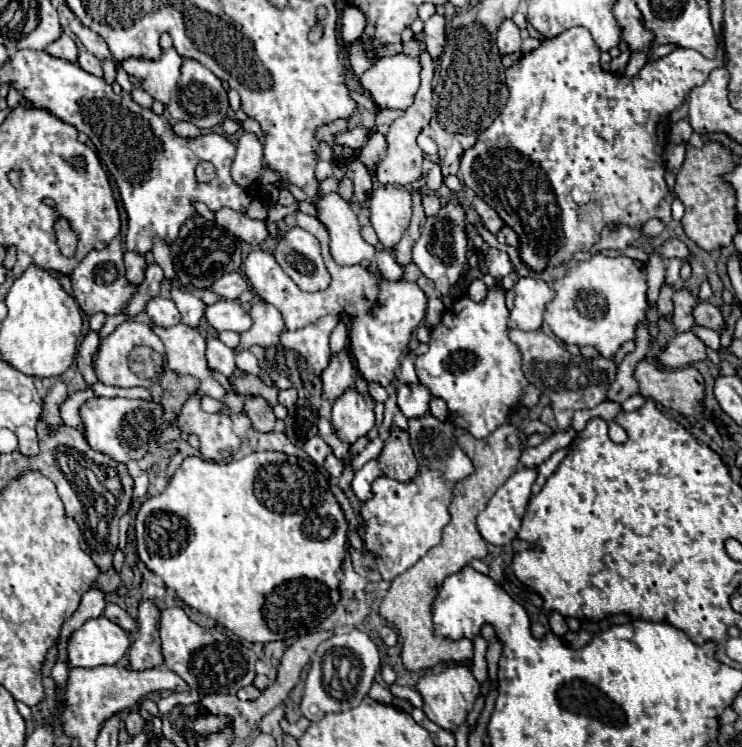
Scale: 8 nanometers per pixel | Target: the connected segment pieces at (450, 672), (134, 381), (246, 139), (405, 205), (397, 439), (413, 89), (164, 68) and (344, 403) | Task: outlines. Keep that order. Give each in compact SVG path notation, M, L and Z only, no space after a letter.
M447 665L441 671L429 671L417 681L417 691L423 697L423 711L425 715L441 725L443 729L455 731L461 723L465 723L467 713L473 709L473 703L479 695L479 681L473 677L471 669L467 665Z
M127 321L127 323L121 323L109 337L103 339L103 343L99 347L97 365L95 365L95 373L97 373L99 381L105 383L105 385L117 385L117 387L151 387L151 381L139 379L129 369L127 357L129 357L131 349L137 347L137 345L147 345L147 347L155 349L157 353L165 353L165 347L163 347L161 339L151 331L151 325L149 323L143 323L143 321Z
M243 133L237 143L237 155L231 167L233 179L245 189L259 185L259 175L263 169L263 143L255 133Z
M375 187L369 195L373 229L385 249L393 249L411 221L411 193L405 187Z
M391 427L391 437L379 455L379 465L387 477L399 479L401 483L411 483L411 479L419 475L417 459L413 455L409 435L405 431Z
M405 53L377 61L361 75L361 85L371 93L379 109L407 109L419 89L421 63Z
M163 33L161 35L161 47L163 47L163 55L157 61L147 61L147 59L125 59L121 63L121 67L135 77L143 79L143 89L157 101L161 103L169 103L171 91L175 89L175 83L179 79L179 71L181 71L181 63L183 57L171 47L171 35Z
M349 387L333 403L333 427L337 435L355 443L359 437L367 435L375 427L375 401L369 393L359 393L355 387Z

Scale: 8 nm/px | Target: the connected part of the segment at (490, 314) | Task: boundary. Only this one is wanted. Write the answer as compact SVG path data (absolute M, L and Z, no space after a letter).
M495 283L483 303L475 303L469 297L459 299L453 309L445 311L441 323L431 329L429 351L417 357L415 369L421 383L425 383L435 397L447 401L449 411L453 413L455 425L463 427L477 439L487 437L499 425L503 425L513 407L521 403L523 391L527 387L527 377L521 371L521 351L509 339L509 311L505 305L505 289L501 283Z

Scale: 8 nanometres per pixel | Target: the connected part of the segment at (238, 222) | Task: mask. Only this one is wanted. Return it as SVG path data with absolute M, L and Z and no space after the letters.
M221 209L215 213L215 221L217 225L225 227L227 231L231 231L233 235L237 235L239 239L251 243L251 245L259 245L267 239L267 227L265 221L257 221L257 219L249 219L233 209Z

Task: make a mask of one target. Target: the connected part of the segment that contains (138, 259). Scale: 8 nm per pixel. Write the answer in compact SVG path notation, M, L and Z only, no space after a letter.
M125 251L125 267L127 267L127 281L131 285L139 285L143 279L145 279L145 269L147 269L147 263L141 255L137 253L131 253L131 251Z

